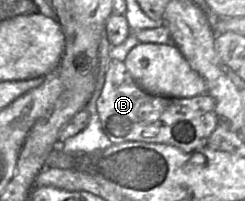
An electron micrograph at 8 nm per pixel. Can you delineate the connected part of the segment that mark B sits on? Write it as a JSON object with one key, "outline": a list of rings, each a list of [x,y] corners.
{"outline":[[[110,59],[108,63],[96,108],[102,129],[113,144],[142,141],[169,144],[184,152],[193,152],[207,145],[209,136],[219,124],[219,118],[215,111],[215,100],[208,93],[184,98],[151,95],[139,87],[124,62],[117,59]]]}

